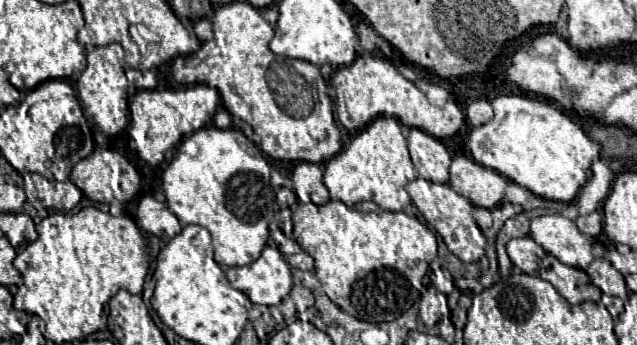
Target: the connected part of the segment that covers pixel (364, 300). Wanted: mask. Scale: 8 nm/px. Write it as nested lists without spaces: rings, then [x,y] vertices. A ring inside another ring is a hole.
[[[327,202],[323,206],[299,204],[293,214],[293,236],[297,244],[315,260],[315,276],[323,284],[325,294],[347,314],[365,322],[391,322],[407,312],[421,296],[419,280],[423,280],[433,258],[437,256],[437,239],[415,216],[403,212],[385,212],[375,202],[345,206],[343,202]]]

